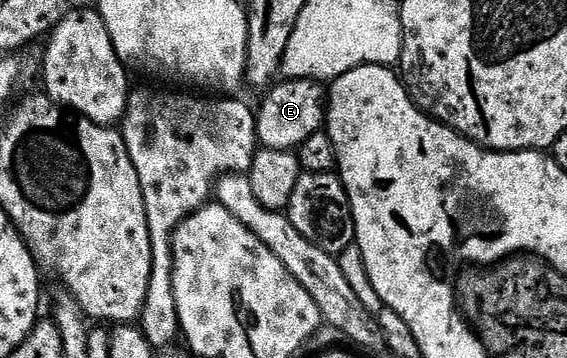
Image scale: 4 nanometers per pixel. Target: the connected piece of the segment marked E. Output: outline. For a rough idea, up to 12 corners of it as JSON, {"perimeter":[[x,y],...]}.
{"perimeter":[[287,78],[255,112],[264,148],[297,150],[325,124],[325,92]]}

